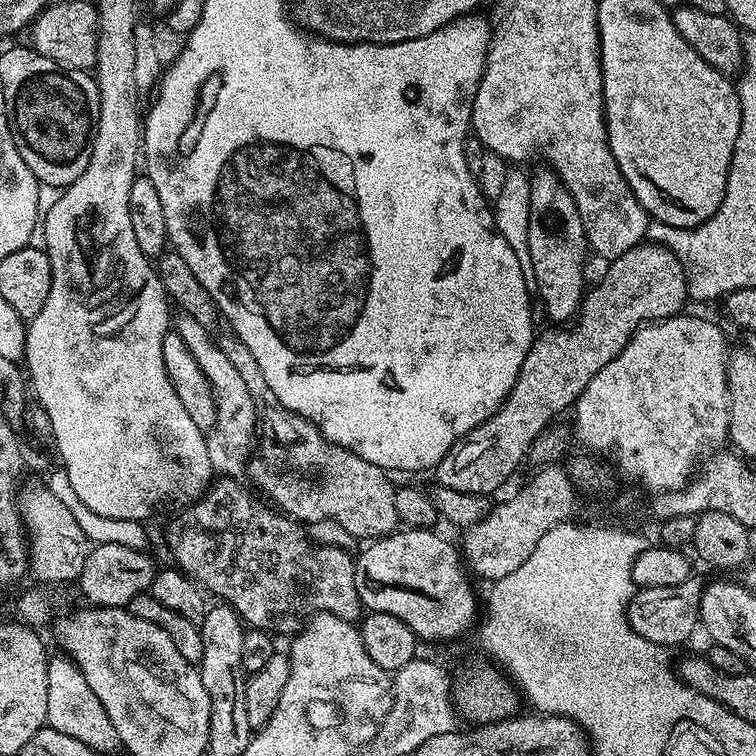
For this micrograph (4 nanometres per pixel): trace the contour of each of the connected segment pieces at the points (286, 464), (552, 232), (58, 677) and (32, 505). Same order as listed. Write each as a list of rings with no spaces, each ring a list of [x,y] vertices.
[[[235,334],[219,337],[218,343],[222,354],[230,358],[230,363],[238,370],[242,382],[246,382],[246,390],[250,390],[250,398],[256,407],[256,423],[258,435],[254,441],[254,451],[246,464],[246,476],[249,476],[266,495],[267,499],[279,511],[292,519],[301,522],[315,522],[318,520],[333,520],[342,530],[346,530],[357,541],[371,542],[382,536],[389,536],[397,531],[400,519],[398,510],[394,510],[394,494],[396,488],[387,471],[374,462],[366,462],[366,458],[358,458],[350,450],[330,442],[316,426],[302,418],[297,412],[286,410],[278,398],[274,398],[274,390],[266,386],[266,378],[258,362],[254,362],[254,354],[246,350],[246,346]]]
[[[540,166],[536,173],[531,173],[529,186],[530,234],[528,245],[530,246],[530,262],[534,266],[534,278],[536,279],[534,292],[538,297],[539,307],[541,304],[545,314],[552,319],[549,321],[553,325],[564,326],[579,313],[580,302],[586,295],[584,252],[589,251],[589,244],[574,198],[570,198],[566,186],[551,168]]]
[[[53,655],[47,664],[47,727],[76,738],[101,754],[108,754],[116,748],[118,750],[121,742],[106,708],[90,689],[80,668],[67,655],[59,655]]]
[[[47,483],[28,484],[19,489],[18,503],[20,505],[20,516],[24,519],[24,531],[28,533],[28,567],[31,575],[37,576],[39,583],[44,586],[48,584],[64,584],[67,580],[75,581],[79,577],[82,566],[88,557],[90,541],[79,529],[70,510],[62,504],[50,492]]]

